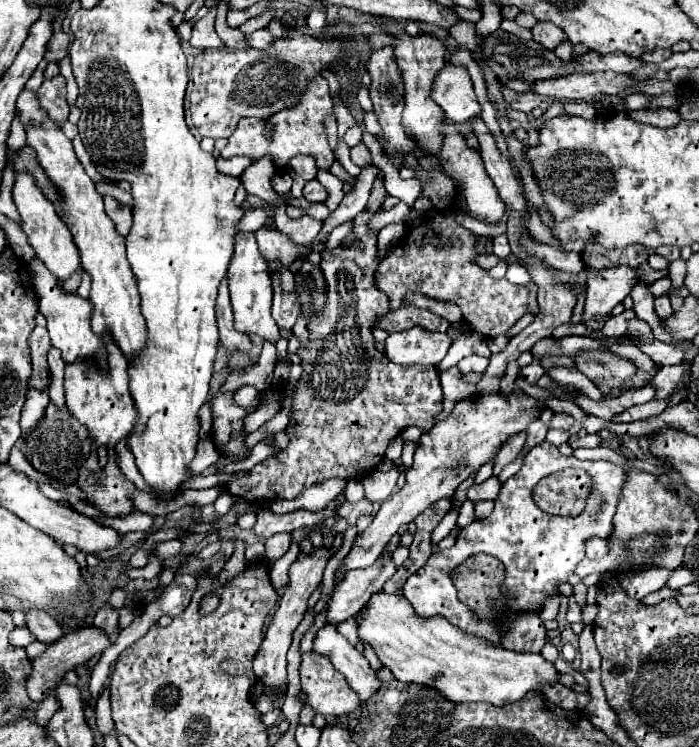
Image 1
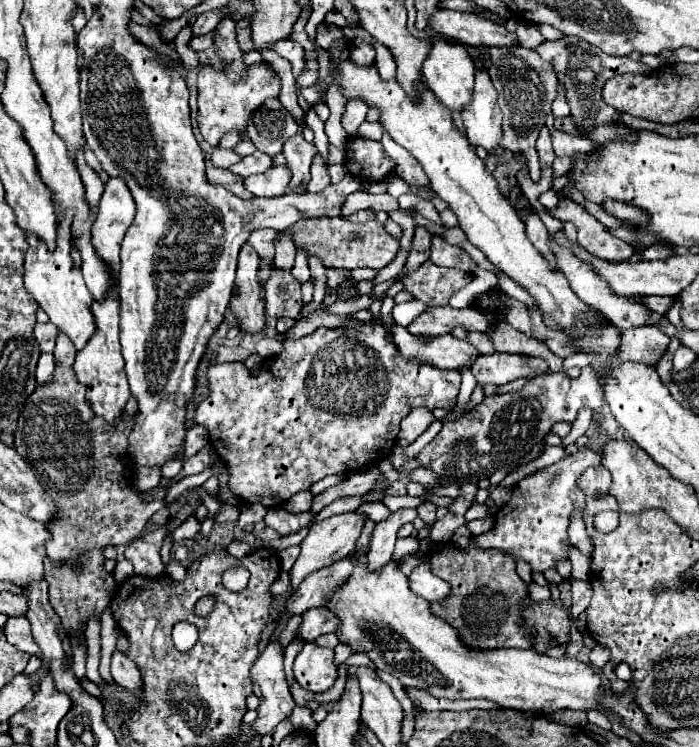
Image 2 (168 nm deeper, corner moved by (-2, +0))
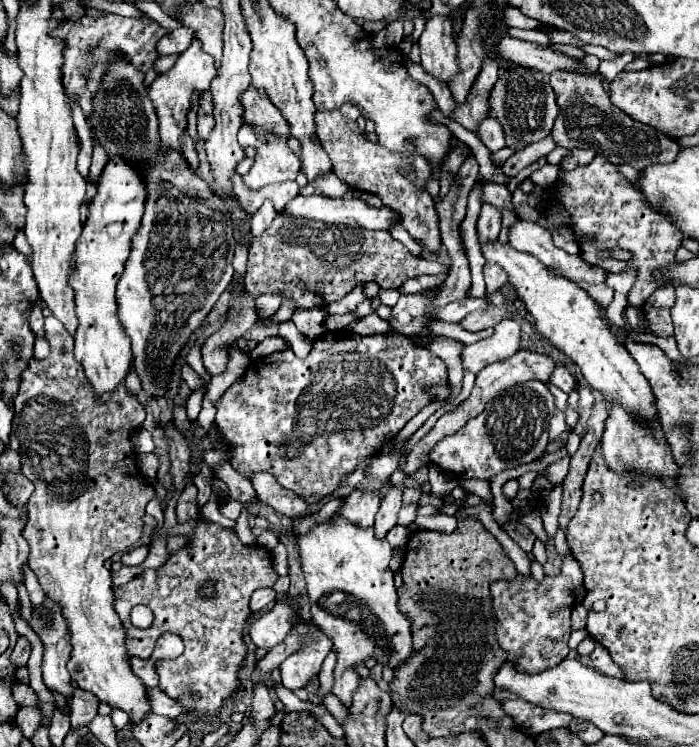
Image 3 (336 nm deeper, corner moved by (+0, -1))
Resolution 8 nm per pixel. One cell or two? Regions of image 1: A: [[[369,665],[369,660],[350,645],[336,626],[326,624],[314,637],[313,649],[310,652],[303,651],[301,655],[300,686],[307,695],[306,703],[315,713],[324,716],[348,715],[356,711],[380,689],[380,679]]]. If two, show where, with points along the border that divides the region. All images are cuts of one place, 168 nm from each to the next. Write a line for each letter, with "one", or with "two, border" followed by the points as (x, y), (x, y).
A: two, border (311, 650), (321, 654), (342, 674), (362, 704)

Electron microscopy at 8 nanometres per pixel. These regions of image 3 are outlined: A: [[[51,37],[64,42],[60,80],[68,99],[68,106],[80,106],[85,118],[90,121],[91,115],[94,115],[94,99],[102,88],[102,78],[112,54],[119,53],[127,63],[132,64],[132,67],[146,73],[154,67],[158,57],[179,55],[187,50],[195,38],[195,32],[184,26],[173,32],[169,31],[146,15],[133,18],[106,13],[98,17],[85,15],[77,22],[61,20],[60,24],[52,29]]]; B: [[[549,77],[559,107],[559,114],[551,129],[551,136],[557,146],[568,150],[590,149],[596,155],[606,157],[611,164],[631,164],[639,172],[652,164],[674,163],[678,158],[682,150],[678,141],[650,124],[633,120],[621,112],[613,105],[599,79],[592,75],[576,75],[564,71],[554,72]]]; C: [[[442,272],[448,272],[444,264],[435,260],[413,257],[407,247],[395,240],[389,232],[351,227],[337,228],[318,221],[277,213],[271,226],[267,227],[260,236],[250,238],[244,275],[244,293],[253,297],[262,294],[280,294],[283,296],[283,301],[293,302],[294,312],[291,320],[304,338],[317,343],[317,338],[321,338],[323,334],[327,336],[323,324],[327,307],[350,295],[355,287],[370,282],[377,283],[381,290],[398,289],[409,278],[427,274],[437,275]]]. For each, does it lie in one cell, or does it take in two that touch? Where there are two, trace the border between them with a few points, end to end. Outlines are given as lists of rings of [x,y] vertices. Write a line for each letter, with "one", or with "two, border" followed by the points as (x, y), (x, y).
A: two, border (169, 33), (166, 33), (154, 46), (155, 53), (158, 56)
B: one
C: two, border (294, 309), (299, 307), (305, 309), (323, 307), (325, 309)

